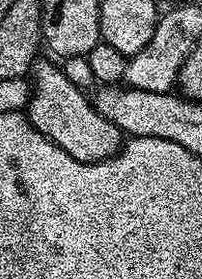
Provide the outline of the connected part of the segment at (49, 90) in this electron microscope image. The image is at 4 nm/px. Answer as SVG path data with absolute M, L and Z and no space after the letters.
M45 59L39 60L32 70L30 103L24 112L29 117L32 127L36 131L40 131L40 135L44 135L52 143L56 143L56 147L68 151L68 155L72 155L72 159L85 165L95 165L110 157L115 157L119 149L123 148L124 134L121 129L116 127L116 123L104 119L104 115L100 115L100 111L94 106L93 100L83 90L72 87L72 83L68 83L68 75L64 75L57 64L49 65Z

